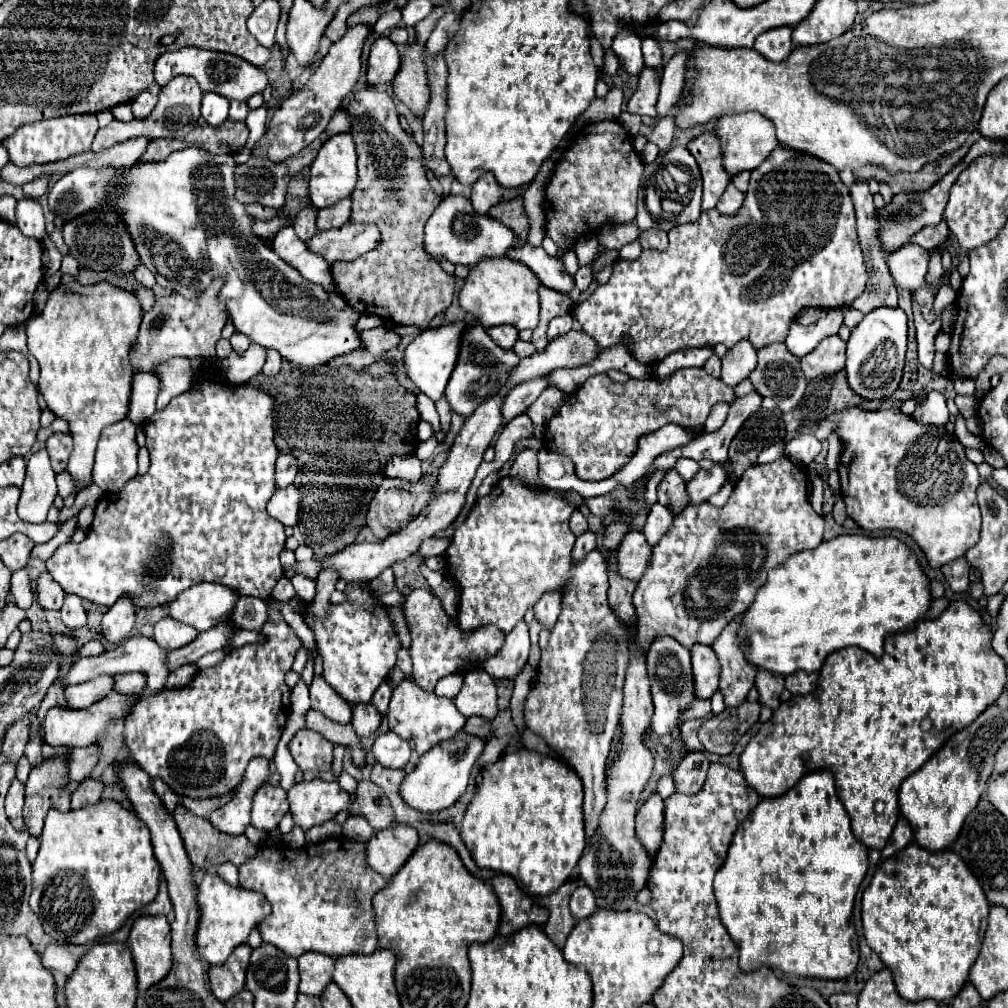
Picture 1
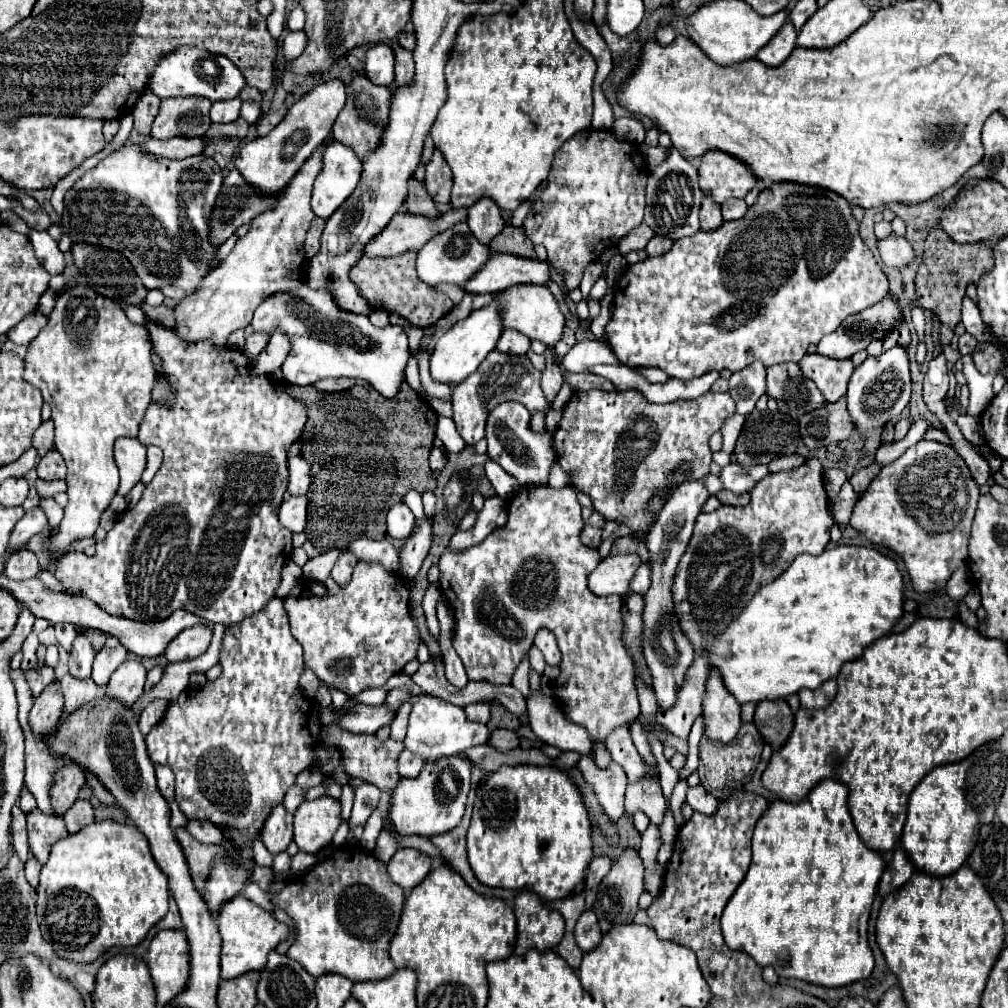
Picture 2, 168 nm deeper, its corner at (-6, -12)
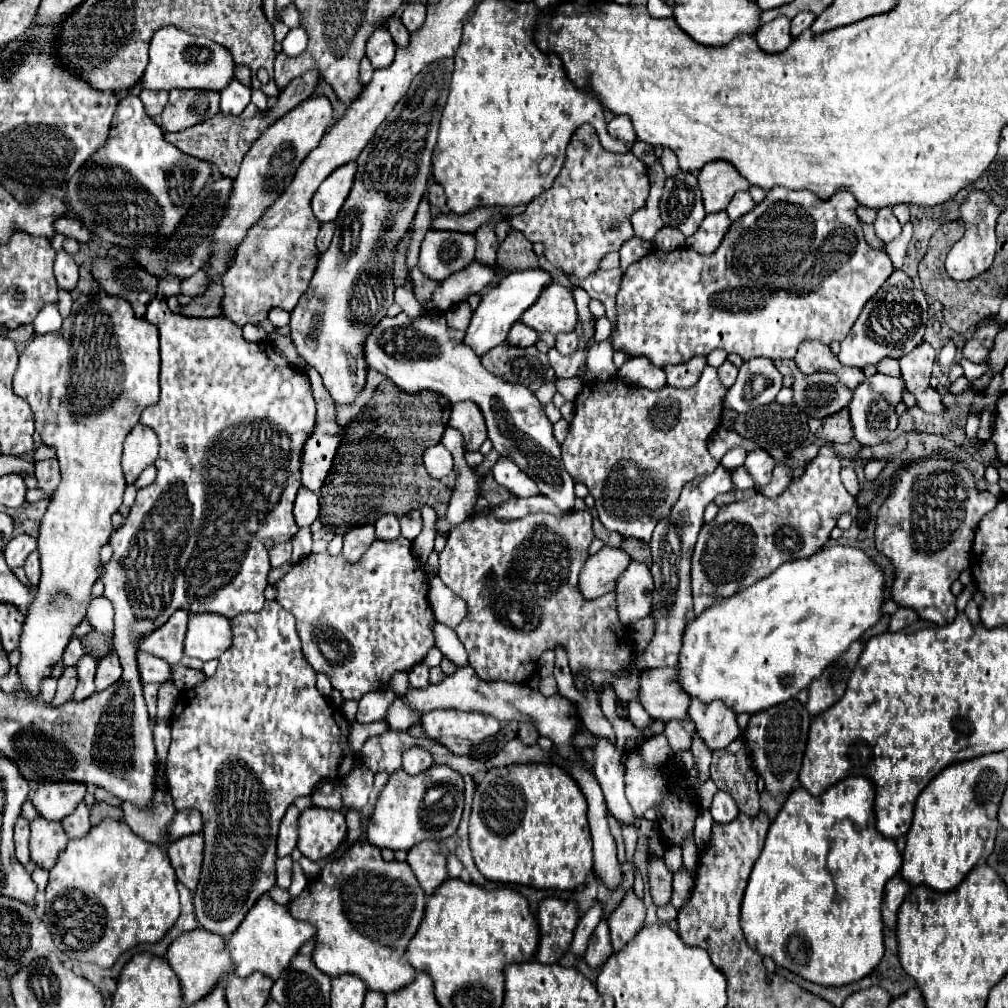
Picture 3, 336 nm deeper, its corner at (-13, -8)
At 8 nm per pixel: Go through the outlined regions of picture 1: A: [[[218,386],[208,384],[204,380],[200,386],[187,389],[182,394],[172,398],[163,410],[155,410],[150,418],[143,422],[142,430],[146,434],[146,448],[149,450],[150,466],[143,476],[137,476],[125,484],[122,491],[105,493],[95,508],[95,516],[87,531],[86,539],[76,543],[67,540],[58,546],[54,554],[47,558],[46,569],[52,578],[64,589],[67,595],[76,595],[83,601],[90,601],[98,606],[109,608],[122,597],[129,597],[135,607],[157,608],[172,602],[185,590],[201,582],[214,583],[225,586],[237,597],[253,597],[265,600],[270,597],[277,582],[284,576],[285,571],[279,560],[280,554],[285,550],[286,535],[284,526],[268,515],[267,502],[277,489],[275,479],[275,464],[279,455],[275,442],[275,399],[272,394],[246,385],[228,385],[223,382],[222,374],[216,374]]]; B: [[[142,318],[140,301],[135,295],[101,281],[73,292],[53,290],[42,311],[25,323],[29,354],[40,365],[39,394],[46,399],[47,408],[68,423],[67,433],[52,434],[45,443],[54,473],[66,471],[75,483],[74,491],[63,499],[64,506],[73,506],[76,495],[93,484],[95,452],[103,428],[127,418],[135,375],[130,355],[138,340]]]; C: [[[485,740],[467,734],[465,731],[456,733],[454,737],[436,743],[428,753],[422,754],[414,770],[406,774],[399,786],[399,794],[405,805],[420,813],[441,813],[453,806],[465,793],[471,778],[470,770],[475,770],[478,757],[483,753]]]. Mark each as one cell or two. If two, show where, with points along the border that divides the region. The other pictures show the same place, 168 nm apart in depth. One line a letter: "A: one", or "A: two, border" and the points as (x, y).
A: one
B: two, border (67, 432), (72, 441), (72, 449), (68, 455), (67, 463), (64, 467), (65, 470)
C: one

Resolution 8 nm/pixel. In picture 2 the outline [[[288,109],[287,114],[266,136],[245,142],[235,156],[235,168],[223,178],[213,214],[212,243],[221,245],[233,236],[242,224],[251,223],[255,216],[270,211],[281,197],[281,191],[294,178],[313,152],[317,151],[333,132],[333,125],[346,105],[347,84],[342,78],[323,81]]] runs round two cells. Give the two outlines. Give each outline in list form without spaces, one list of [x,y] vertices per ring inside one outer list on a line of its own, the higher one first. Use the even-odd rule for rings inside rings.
[[[342,78],[323,81],[288,109],[287,114],[266,136],[245,142],[235,156],[235,168],[246,182],[255,186],[261,194],[281,193],[313,152],[317,151],[333,132],[333,125],[346,105],[347,84]]]
[[[232,168],[230,173],[223,178],[223,186],[220,189],[213,214],[211,214],[211,234],[212,243],[221,245],[227,238],[233,236],[242,224],[251,223],[255,216],[270,211],[280,199],[281,193],[261,194],[259,189],[246,182],[242,174],[236,168]]]

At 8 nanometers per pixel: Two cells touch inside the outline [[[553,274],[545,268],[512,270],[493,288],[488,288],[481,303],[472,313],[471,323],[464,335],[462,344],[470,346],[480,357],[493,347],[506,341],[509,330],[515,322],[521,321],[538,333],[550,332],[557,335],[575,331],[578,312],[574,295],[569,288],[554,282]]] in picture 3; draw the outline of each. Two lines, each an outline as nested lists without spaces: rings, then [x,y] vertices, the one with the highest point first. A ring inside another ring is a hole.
[[[541,267],[512,270],[500,277],[499,283],[495,287],[487,289],[481,303],[473,311],[471,323],[467,327],[462,344],[470,346],[474,353],[484,357],[488,350],[492,350],[493,347],[506,341],[511,326],[520,321],[521,315],[537,302],[543,289],[554,281],[553,277],[549,270]]]
[[[553,281],[543,289],[537,302],[521,315],[520,321],[538,333],[573,332],[578,321],[575,303],[573,292]]]

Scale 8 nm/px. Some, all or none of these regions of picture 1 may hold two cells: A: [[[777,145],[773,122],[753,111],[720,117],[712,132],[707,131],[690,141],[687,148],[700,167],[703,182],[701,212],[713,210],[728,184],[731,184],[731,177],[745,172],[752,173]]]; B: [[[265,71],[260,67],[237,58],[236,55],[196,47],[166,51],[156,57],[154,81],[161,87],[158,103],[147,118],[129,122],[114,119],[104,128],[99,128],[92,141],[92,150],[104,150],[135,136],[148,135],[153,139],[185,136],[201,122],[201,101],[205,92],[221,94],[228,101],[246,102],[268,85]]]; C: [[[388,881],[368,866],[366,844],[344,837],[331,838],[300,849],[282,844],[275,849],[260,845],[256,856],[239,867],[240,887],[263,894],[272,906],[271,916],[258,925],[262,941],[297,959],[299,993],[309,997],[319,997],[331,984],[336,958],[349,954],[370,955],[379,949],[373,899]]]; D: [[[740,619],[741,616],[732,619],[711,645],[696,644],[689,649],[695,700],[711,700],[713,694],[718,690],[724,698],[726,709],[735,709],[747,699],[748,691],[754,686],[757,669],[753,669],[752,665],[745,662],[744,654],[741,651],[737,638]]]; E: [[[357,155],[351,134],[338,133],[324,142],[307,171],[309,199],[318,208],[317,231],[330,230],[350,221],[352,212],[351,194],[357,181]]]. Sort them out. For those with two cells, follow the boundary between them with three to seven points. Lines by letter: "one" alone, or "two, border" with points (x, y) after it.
A: two, border (713, 131), (712, 134), (719, 143), (720, 160), (724, 171), (730, 177)
B: two, border (160, 86), (176, 76), (191, 76), (204, 92)
C: two, border (296, 958), (307, 951), (315, 951), (325, 953), (334, 959)
D: two, border (711, 645), (710, 647), (719, 664), (717, 689)
E: two, border (350, 195), (348, 194), (337, 202), (319, 209)

